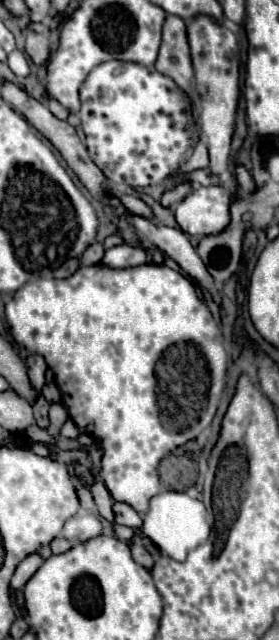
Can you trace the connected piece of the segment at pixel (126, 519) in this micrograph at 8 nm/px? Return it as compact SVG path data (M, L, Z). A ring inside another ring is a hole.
M115 503L115 505L113 505L113 511L115 511L115 521L117 521L119 525L127 525L127 527L133 527L133 529L139 529L139 527L143 525L141 515L139 515L131 505Z

